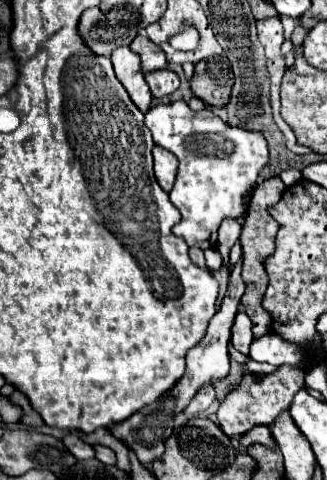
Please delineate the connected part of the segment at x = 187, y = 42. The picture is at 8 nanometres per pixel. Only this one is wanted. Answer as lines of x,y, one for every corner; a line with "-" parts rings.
189,24
189,26
185,26
185,30
175,36
171,36
169,38
169,44
173,46
173,48
177,48
177,50
181,51
190,51
196,48
199,43
199,34
195,28

